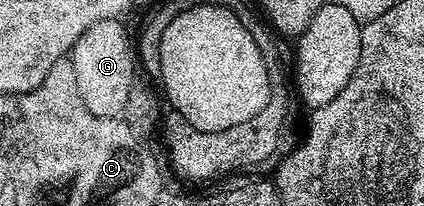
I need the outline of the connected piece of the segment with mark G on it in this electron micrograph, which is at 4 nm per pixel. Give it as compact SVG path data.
M118 19L92 23L68 54L72 67L76 67L76 87L80 91L80 99L84 99L84 107L88 107L92 115L121 115L124 103L128 103L128 91L132 91L132 83L136 79L136 45L133 40L130 42L130 33L122 23Z

